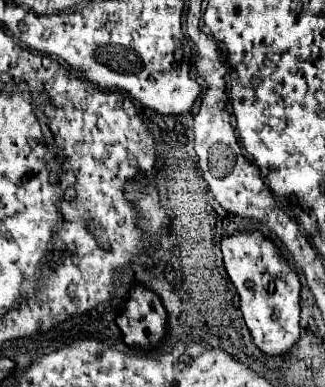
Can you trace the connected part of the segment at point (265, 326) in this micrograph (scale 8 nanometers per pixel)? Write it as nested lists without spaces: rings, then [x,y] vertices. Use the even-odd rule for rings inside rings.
[[[237,231],[223,237],[221,253],[227,275],[239,293],[241,313],[255,345],[267,355],[289,351],[299,339],[299,275],[283,259],[277,245],[259,231]]]

